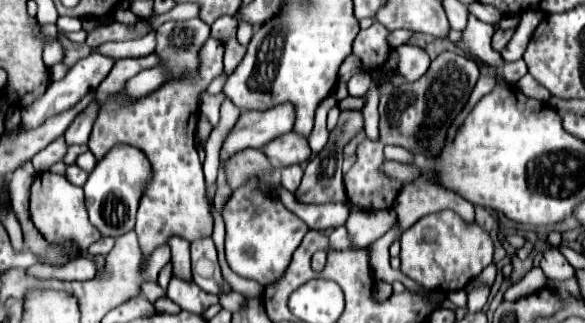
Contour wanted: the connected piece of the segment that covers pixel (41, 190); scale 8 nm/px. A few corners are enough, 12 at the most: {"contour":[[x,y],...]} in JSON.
{"contour":[[36,175],[30,217],[48,243],[86,251],[102,237],[82,187]]}

